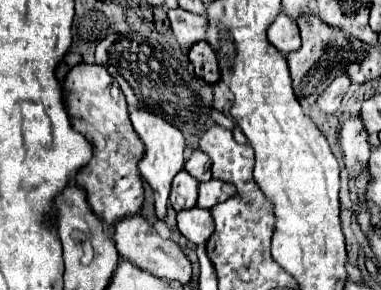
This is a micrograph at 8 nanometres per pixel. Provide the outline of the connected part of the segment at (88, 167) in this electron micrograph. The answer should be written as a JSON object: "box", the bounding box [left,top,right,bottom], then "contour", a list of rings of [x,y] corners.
{"box":[64,63,144,225],"contour":[[[78,63],[70,69],[64,79],[64,89],[68,89],[68,113],[72,127],[84,137],[100,135],[102,141],[90,141],[94,149],[92,161],[88,161],[76,177],[76,183],[86,189],[88,205],[96,215],[102,215],[108,225],[114,225],[124,215],[136,215],[144,201],[142,179],[136,163],[144,155],[144,145],[136,137],[132,123],[128,119],[126,97],[120,93],[118,81],[100,65]]]}

